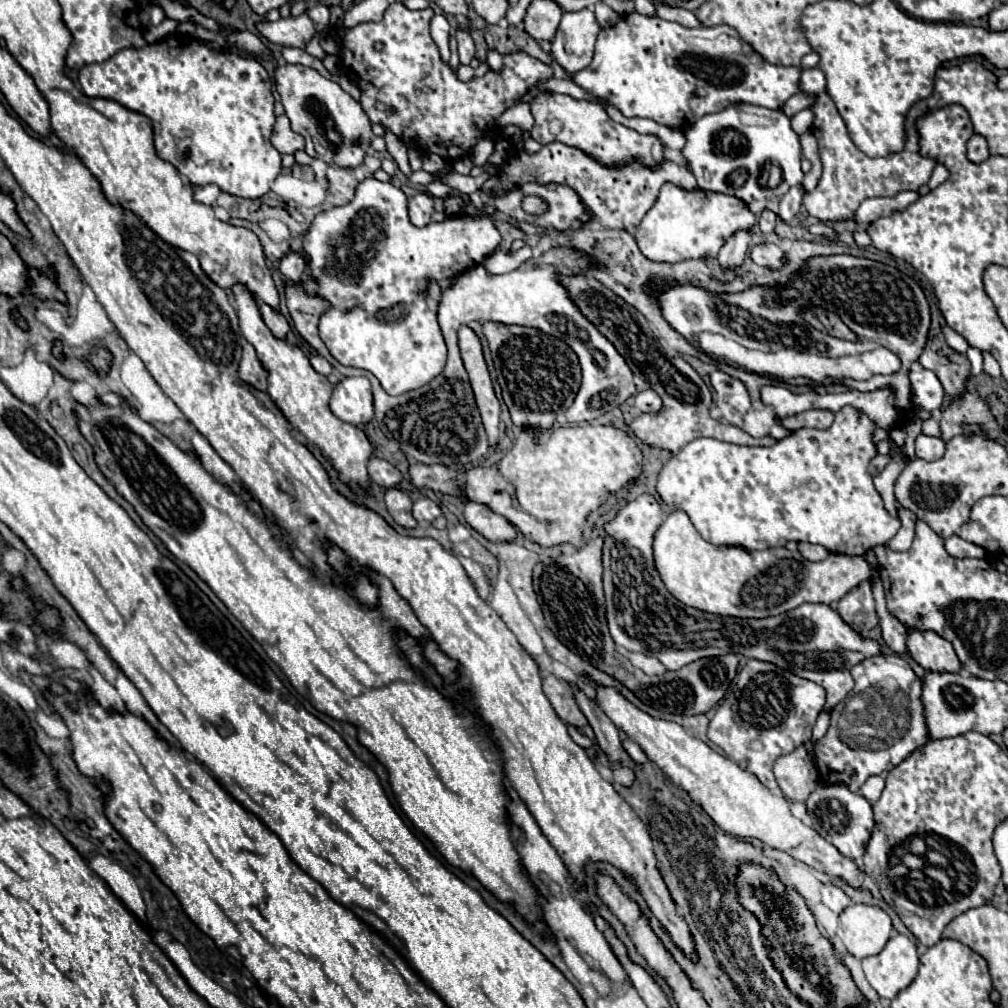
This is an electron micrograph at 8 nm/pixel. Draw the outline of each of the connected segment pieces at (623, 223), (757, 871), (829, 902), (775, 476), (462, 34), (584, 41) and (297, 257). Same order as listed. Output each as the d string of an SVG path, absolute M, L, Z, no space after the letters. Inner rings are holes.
M554 141L550 145L544 145L538 153L520 151L516 157L508 159L502 165L500 173L494 173L486 179L486 183L482 185L482 191L490 197L502 197L510 189L518 189L524 183L570 185L570 189L574 189L578 193L582 205L586 205L586 211L590 215L590 223L600 223L600 225L610 227L610 229L628 231L628 229L640 225L642 217L650 211L650 207L658 199L660 187L668 181L684 187L686 191L698 189L698 183L694 181L694 175L690 173L690 169L680 167L672 161L664 161L658 169L648 169L648 167L642 167L638 163L608 169L608 167L602 167L592 157L588 157L586 153L582 153L580 149Z
M738 861L738 877L734 877L734 887L738 889L738 903L746 909L748 905L748 893L754 879L774 879L764 865L756 867L752 861Z
M822 885L822 903L830 907L834 913L842 913L842 909L850 905L850 899L836 885Z
M842 407L836 413L836 419L832 423L830 429L798 429L792 431L788 437L776 441L770 447L740 447L740 445L732 445L732 443L722 443L718 439L694 439L690 441L678 455L674 455L658 473L658 481L656 481L656 491L660 495L660 499L666 505L672 505L674 509L682 509L692 525L698 529L698 533L712 545L734 545L734 547L744 547L748 551L758 551L758 549L772 549L772 547L784 547L788 541L810 541L816 545L826 547L830 553L842 553L842 555L864 555L866 551L874 549L876 545L886 545L890 541L890 537L894 537L900 529L900 521L898 517L890 517L884 509L884 503L878 495L878 491L872 485L872 477L868 473L868 463L870 459L874 459L878 455L876 443L872 441L872 435L876 431L874 421L870 421L870 417L866 417L864 411L856 409L856 407Z
M458 31L456 33L458 39L458 53L460 53L460 63L462 65L470 65L470 61L474 59L474 41L470 37L468 31Z
M582 9L576 13L562 13L556 37L552 39L552 57L568 73L578 73L590 65L594 55L594 41L600 33L600 25L592 9Z
M290 251L290 253L284 255L282 261L280 261L280 271L282 271L282 273L286 275L286 279L292 281L292 283L298 283L298 281L300 281L300 275L302 275L304 267L306 267L306 259L304 259L302 253L298 253L298 251Z

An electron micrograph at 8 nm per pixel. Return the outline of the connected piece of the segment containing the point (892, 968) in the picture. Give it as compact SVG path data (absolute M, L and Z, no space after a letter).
M896 933L878 955L862 961L862 969L882 999L894 999L918 975L916 945L906 935Z

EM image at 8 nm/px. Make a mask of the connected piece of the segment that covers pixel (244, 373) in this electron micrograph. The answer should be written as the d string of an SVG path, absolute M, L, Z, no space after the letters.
M250 343L244 345L244 355L242 355L242 361L240 361L238 375L240 375L242 381L246 381L248 385L252 385L258 391L268 389L268 373L264 369L262 361L256 355L256 349Z

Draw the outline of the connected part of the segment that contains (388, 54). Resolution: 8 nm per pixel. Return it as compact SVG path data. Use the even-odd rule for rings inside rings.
M392 3L378 23L338 29L338 41L342 41L340 63L346 75L352 79L356 75L362 87L360 103L372 123L382 123L398 139L420 145L424 153L438 153L448 161L468 153L484 135L484 127L492 127L496 117L516 105L536 81L552 77L552 69L526 53L512 53L504 55L504 69L500 73L488 71L484 77L462 83L442 63L438 47L430 37L432 15L432 9L410 11L402 3ZM372 41L380 41L384 47L376 51ZM376 101L382 101L386 111L378 111L374 107Z

